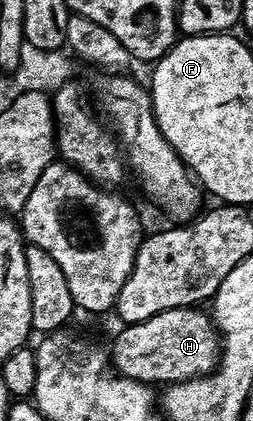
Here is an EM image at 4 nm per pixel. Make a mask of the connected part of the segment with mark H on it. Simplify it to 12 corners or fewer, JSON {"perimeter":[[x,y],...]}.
{"perimeter":[[184,305],[111,345],[122,377],[150,387],[213,372],[221,338]]}

